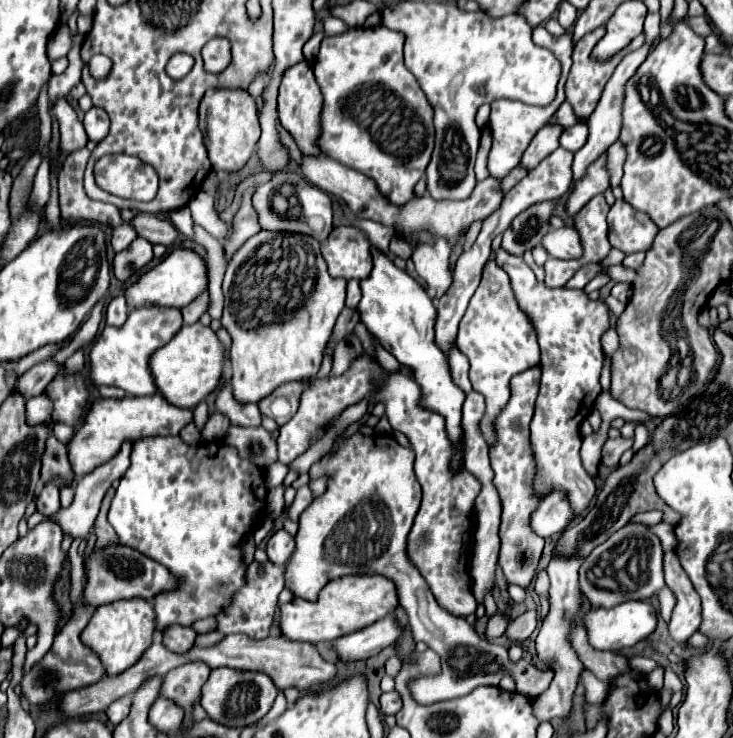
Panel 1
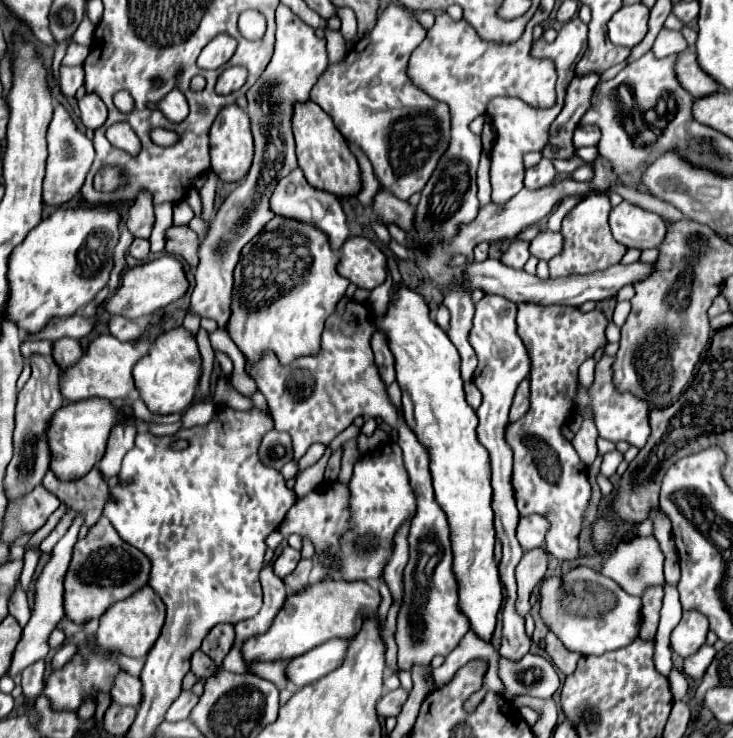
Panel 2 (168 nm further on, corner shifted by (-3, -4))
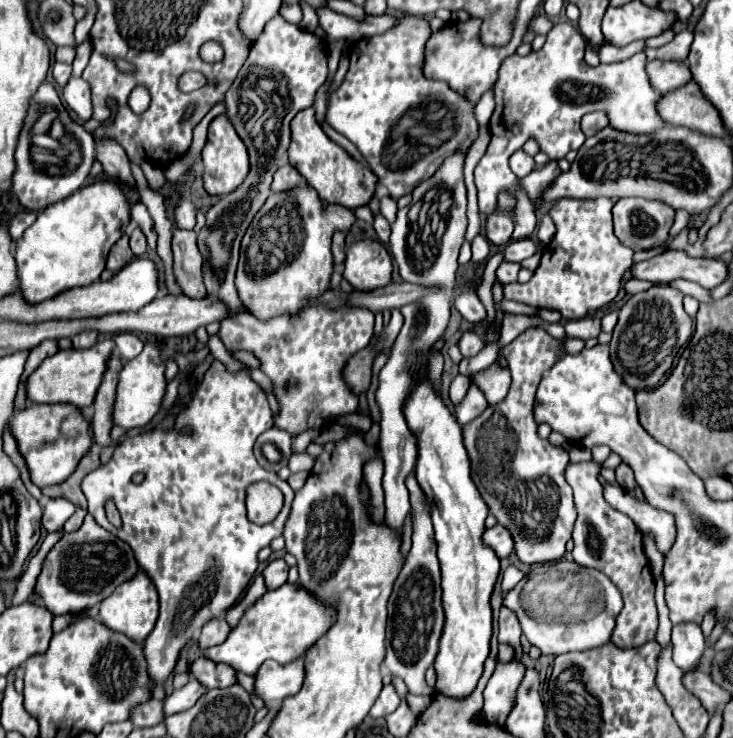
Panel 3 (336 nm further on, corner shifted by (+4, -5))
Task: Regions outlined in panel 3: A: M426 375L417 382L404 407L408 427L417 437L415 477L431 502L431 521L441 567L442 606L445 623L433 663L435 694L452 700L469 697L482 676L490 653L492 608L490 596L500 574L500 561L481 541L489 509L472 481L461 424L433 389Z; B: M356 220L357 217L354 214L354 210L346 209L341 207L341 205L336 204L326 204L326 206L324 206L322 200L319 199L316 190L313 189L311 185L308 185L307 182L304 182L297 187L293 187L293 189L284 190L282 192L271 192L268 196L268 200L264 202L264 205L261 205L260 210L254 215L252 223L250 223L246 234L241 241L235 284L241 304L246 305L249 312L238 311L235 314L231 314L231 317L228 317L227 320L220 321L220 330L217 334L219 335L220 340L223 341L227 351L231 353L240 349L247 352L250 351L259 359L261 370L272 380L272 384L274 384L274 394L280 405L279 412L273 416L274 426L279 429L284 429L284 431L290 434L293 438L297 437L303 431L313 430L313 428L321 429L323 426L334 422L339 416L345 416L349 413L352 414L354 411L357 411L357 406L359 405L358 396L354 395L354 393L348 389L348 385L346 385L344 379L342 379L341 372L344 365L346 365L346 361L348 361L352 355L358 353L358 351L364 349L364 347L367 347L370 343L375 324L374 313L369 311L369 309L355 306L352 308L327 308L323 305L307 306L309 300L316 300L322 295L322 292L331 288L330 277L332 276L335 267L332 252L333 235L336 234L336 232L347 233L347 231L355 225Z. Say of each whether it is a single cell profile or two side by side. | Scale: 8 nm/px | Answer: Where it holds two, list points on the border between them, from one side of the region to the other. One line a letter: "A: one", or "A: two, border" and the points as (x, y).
A: one
B: two, border (306, 306), (301, 307), (294, 313), (276, 315), (269, 319), (258, 318), (249, 312)

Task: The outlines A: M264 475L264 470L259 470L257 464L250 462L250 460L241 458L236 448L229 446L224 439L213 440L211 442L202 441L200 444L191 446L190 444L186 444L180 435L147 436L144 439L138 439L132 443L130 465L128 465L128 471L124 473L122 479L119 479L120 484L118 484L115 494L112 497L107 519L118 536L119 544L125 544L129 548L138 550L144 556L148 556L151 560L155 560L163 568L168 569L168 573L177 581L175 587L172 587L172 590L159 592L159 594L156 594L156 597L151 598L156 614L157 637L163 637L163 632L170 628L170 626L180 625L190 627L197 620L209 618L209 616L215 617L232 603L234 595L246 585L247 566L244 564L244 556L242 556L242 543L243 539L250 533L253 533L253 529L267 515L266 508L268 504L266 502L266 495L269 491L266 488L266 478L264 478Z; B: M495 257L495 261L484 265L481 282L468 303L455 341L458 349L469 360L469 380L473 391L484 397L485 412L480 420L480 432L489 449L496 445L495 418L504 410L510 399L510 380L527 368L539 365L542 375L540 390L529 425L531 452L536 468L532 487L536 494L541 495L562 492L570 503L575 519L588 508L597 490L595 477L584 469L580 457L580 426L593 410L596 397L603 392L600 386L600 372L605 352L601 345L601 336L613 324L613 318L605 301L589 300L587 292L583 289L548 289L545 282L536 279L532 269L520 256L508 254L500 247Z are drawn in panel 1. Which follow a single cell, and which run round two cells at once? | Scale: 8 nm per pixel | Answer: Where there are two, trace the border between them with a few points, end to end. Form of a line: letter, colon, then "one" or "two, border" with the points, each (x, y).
A: one
B: two, border (495, 261), (509, 278), (510, 287), (519, 309), (535, 329), (540, 353), (539, 364)

